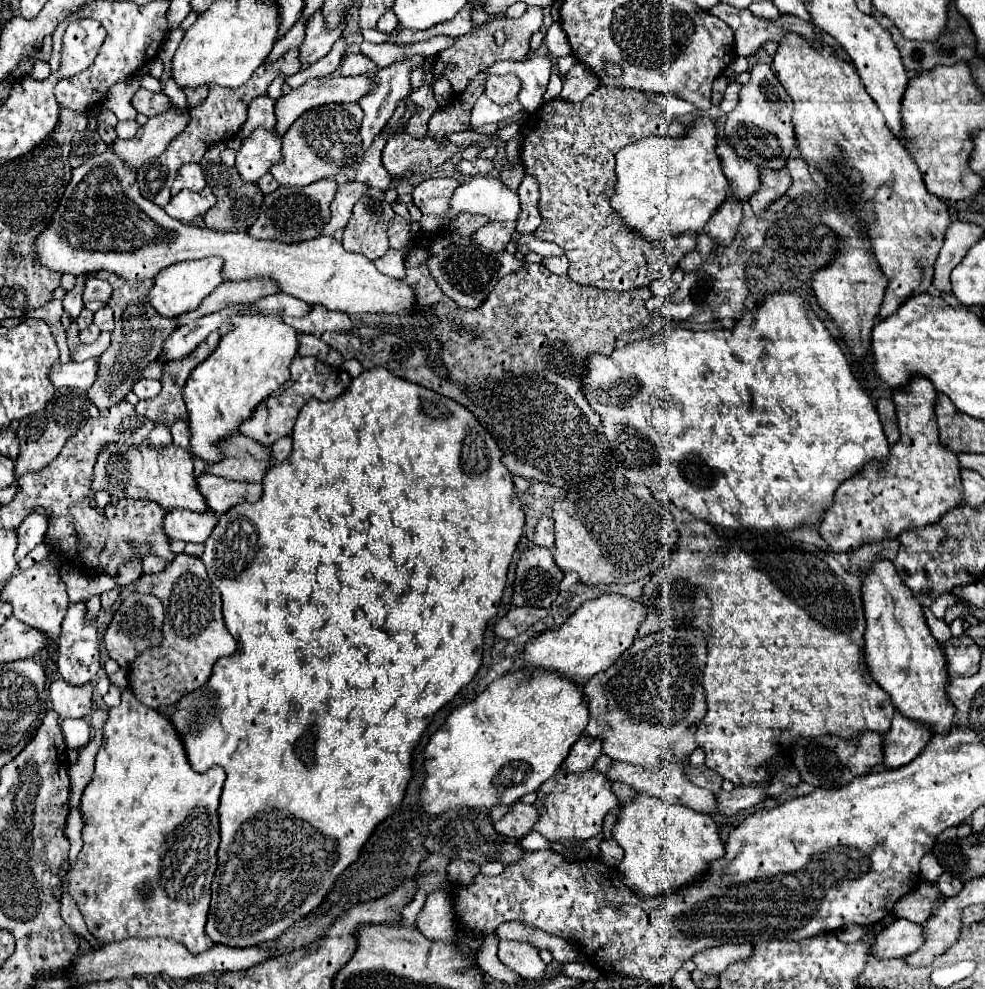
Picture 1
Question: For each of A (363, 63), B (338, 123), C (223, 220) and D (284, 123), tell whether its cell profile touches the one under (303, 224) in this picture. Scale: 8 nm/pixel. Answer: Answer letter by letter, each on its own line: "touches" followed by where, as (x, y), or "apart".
A: apart
B: touches (307, 184)
C: touches (258, 213)
D: apart

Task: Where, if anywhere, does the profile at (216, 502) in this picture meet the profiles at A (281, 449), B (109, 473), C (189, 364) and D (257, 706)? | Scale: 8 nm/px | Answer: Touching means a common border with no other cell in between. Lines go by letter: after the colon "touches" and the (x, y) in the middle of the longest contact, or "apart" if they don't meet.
A: apart
B: touches (201, 495)
C: apart
D: touches (245, 501)

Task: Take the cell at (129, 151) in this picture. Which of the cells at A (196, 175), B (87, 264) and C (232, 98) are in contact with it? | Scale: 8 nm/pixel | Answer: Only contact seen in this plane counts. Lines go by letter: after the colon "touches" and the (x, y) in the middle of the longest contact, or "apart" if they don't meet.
A: apart
B: touches (124, 165)
C: touches (168, 143)

